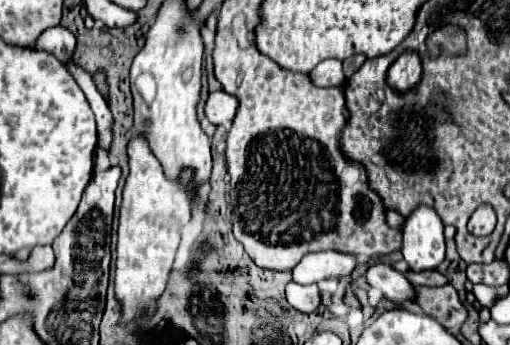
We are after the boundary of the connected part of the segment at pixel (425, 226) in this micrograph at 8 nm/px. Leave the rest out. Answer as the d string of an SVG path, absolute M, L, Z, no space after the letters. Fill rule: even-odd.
M426 205L418 207L404 227L402 255L410 265L410 271L436 269L446 257L444 225L438 213Z

